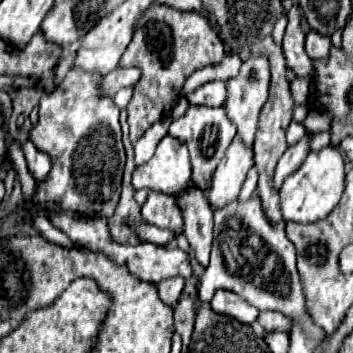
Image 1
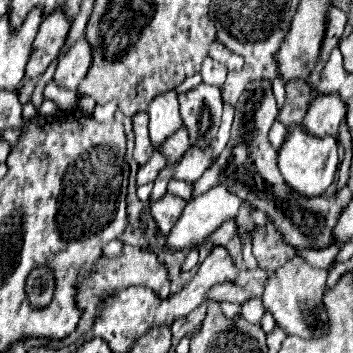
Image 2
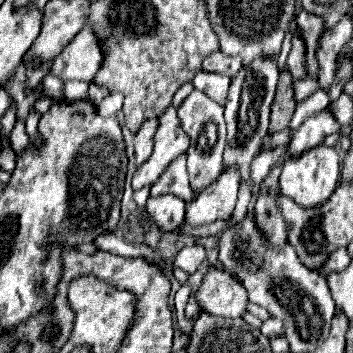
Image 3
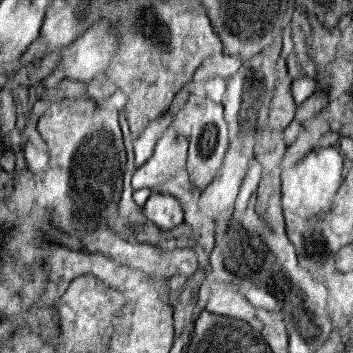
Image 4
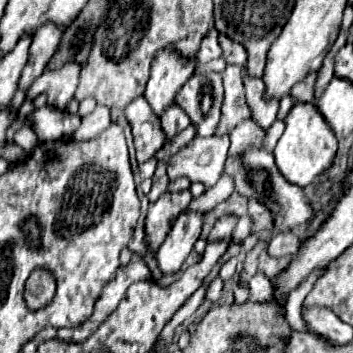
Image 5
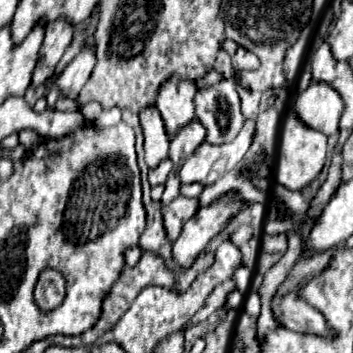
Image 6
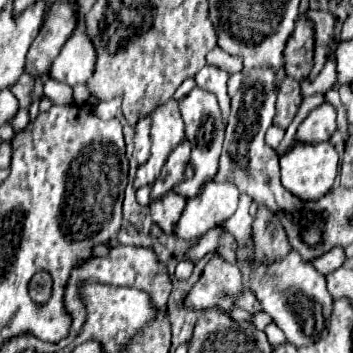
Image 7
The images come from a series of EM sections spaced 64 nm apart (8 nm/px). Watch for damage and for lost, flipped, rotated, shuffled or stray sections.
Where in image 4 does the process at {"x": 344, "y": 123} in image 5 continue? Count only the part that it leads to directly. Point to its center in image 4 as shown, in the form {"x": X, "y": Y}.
{"x": 308, "y": 137}

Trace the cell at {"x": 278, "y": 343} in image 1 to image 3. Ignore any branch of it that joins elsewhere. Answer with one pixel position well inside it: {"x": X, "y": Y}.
{"x": 272, "y": 327}

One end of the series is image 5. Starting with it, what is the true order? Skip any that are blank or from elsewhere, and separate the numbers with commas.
5, 6, 2, 7, 3, 4, 1

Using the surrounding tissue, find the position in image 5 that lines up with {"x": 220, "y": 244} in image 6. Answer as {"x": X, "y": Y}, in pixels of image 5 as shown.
{"x": 210, "y": 242}

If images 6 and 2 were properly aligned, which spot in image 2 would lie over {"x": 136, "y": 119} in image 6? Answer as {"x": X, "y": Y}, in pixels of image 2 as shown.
{"x": 127, "y": 117}

